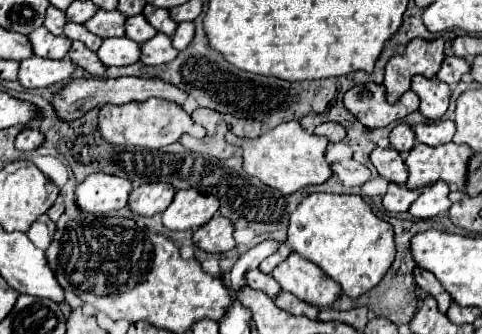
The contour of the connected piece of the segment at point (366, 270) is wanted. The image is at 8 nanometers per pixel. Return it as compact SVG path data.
M309 193L289 215L289 245L335 279L349 297L359 297L373 289L395 257L393 227L375 217L361 195Z

